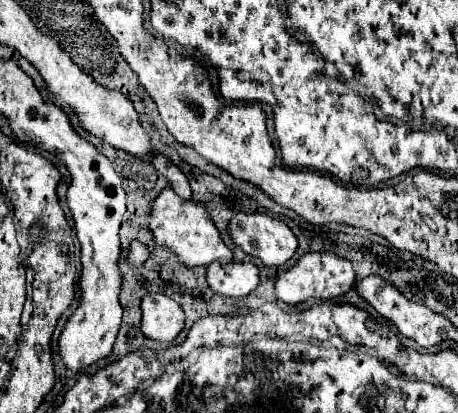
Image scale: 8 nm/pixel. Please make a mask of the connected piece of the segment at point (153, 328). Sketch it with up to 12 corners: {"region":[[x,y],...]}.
{"region":[[161,293],[141,301],[141,329],[175,341],[185,325],[179,303]]}

